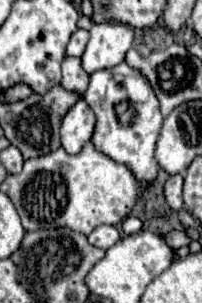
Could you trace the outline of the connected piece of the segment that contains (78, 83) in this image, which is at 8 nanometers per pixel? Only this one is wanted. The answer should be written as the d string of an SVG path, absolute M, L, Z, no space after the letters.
M64 58L62 62L62 88L68 92L84 94L88 88L88 74L80 66L80 58Z

